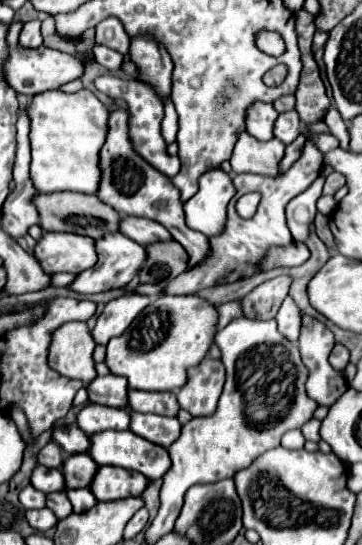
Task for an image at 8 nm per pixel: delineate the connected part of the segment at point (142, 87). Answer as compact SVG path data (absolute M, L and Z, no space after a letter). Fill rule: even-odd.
M129 80L129 108L131 108L131 118L129 118L129 134L133 140L135 150L153 166L157 168L161 174L173 178L179 168L181 162L179 158L173 158L167 154L167 144L161 136L161 120L163 120L163 102L159 100L159 96L155 94L155 90L151 90L151 86L139 82L139 80Z

